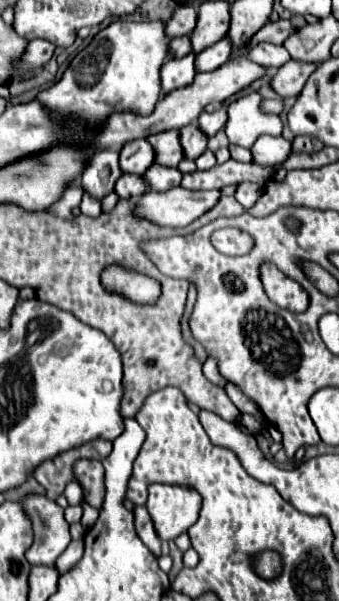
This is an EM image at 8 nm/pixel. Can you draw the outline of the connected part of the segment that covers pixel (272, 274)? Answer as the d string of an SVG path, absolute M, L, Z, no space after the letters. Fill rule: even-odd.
M261 263L259 273L265 293L275 305L289 309L293 313L303 313L309 307L307 291L299 283L283 275L273 263Z

